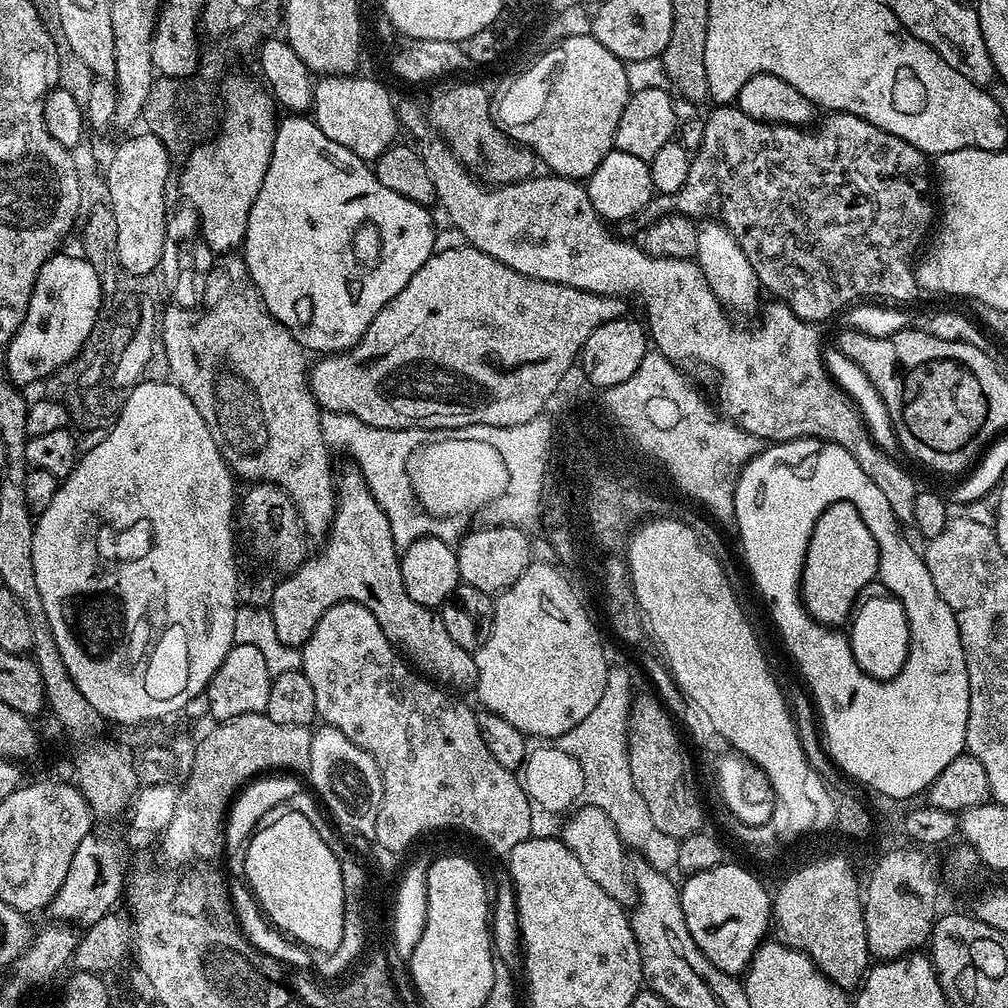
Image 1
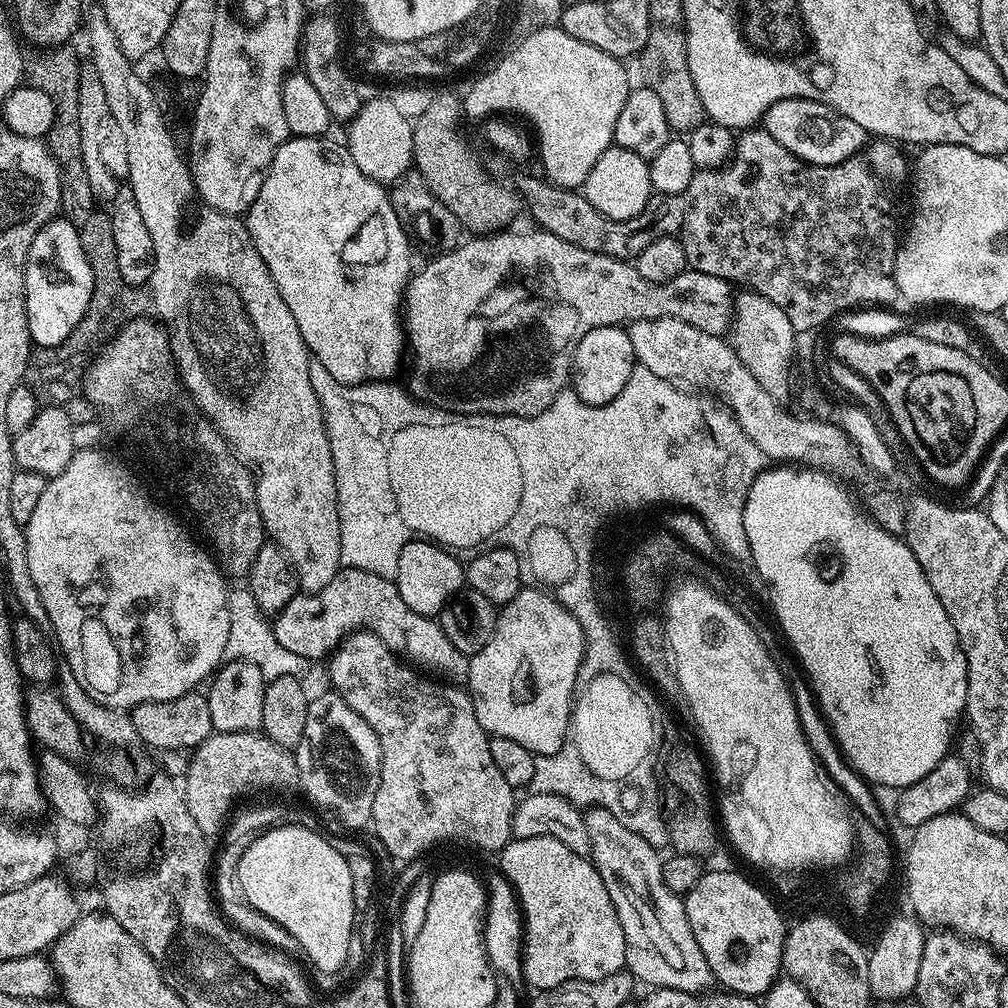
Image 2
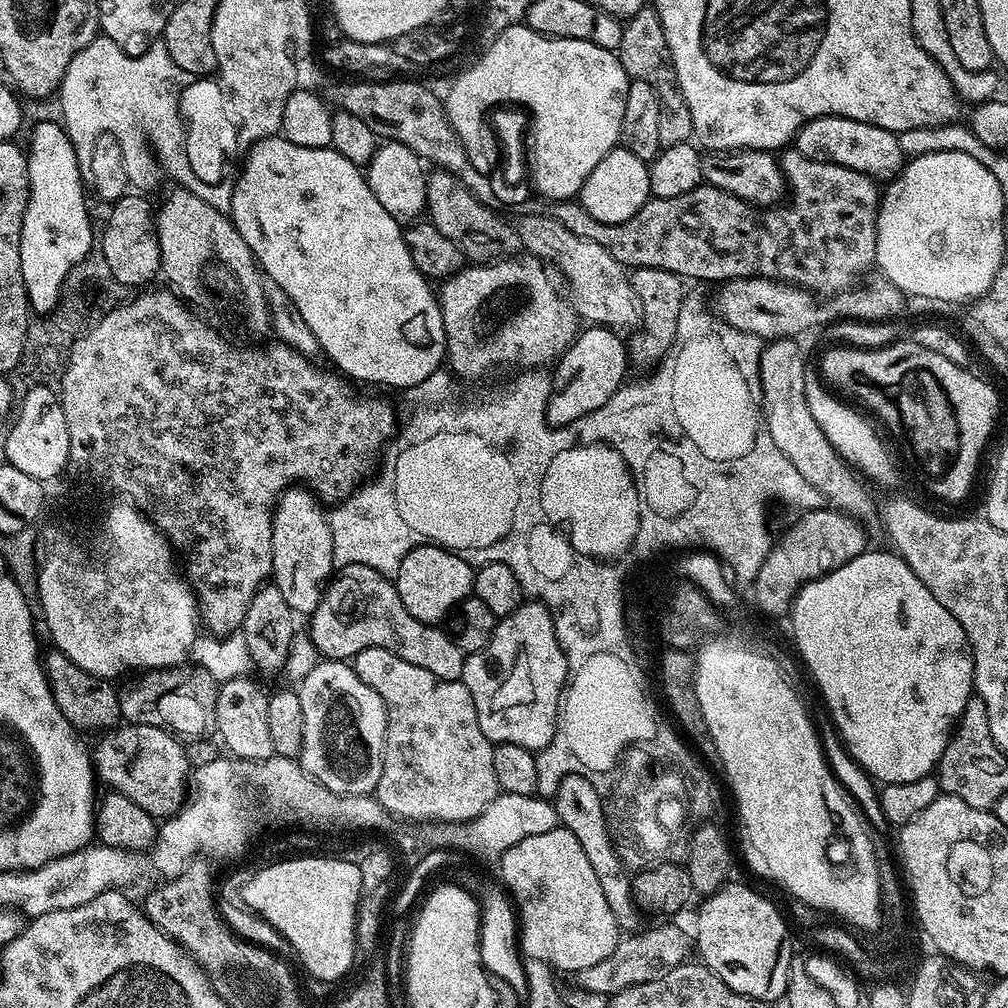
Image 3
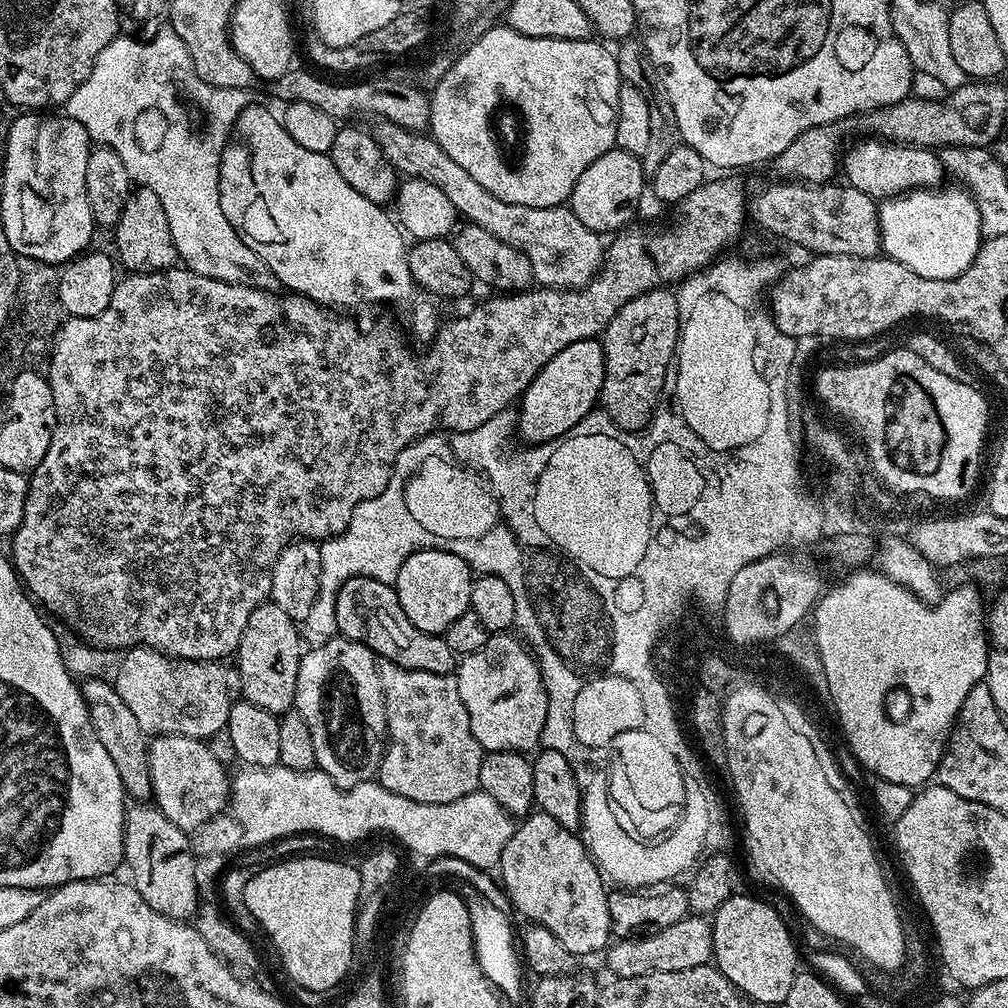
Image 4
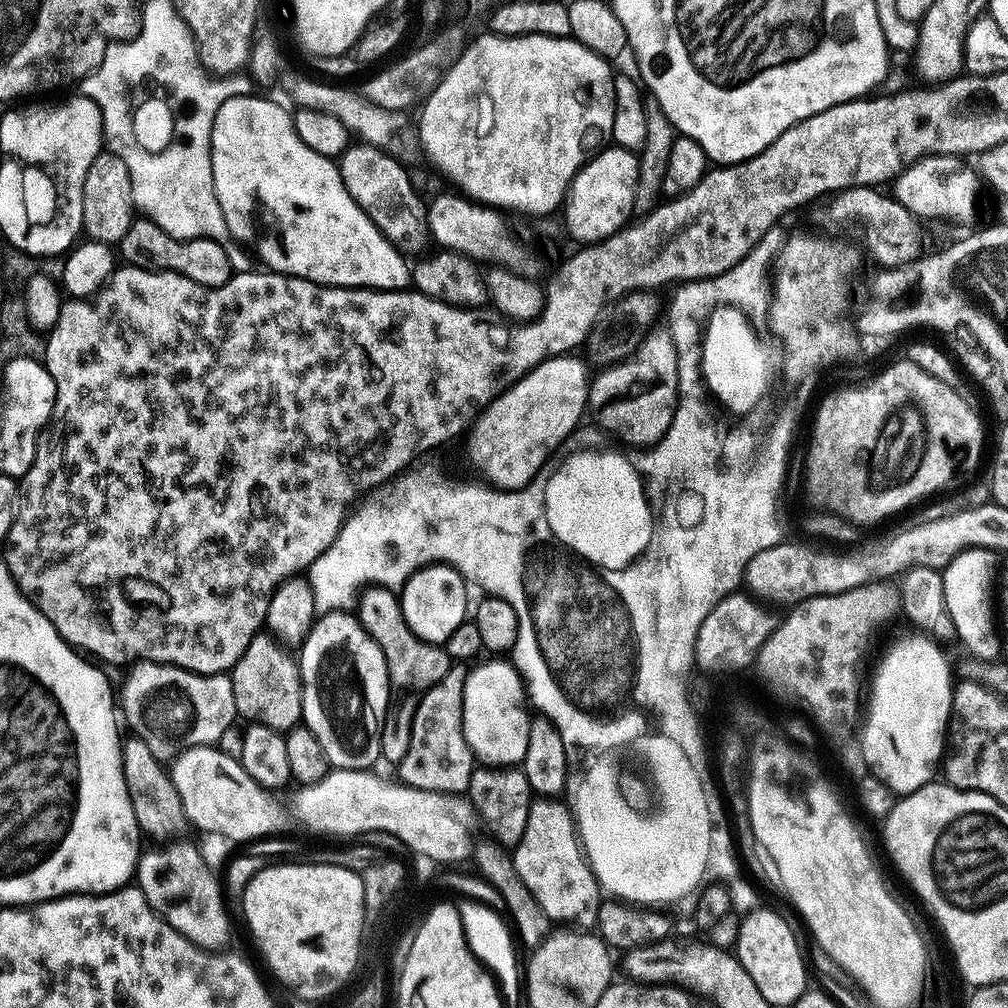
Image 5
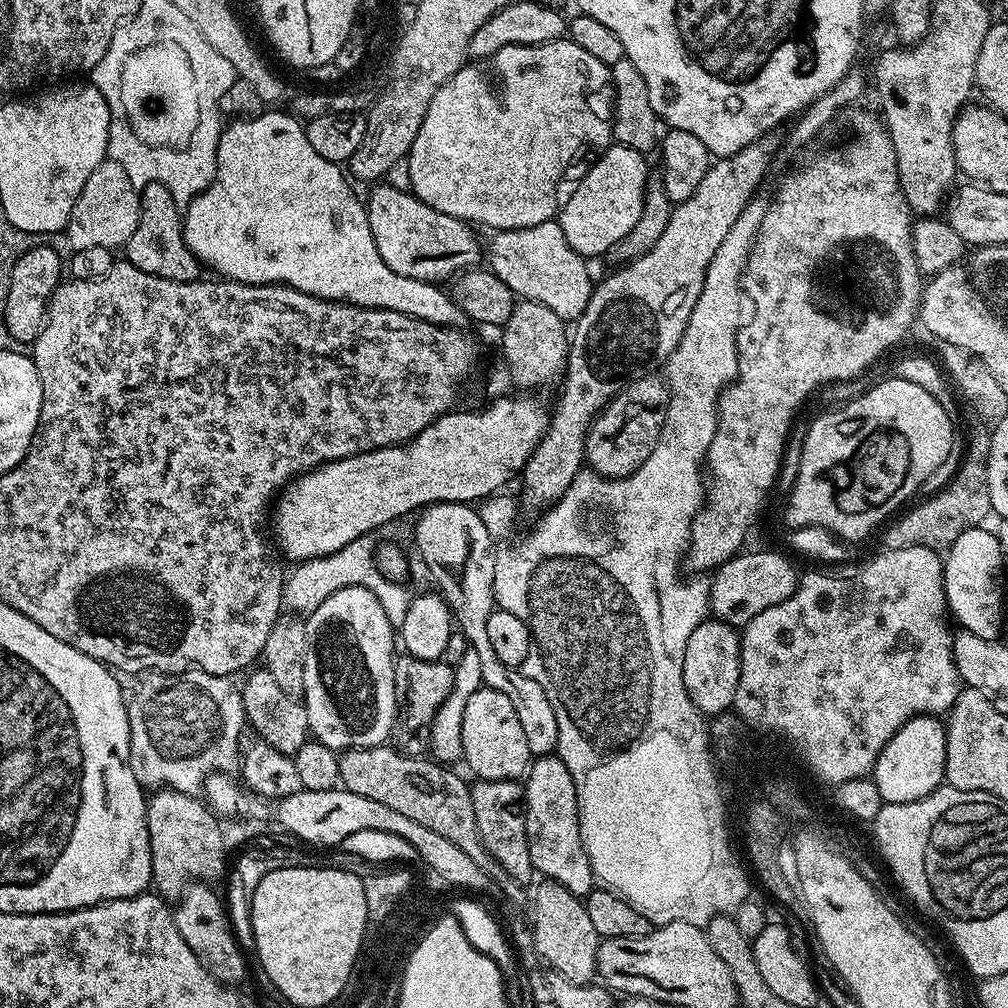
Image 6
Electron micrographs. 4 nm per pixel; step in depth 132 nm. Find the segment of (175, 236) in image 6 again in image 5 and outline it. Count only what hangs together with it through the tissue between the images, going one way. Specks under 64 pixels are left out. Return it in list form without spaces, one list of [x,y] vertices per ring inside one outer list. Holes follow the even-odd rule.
[[[133,219],[130,230],[120,239],[119,255],[125,256],[134,268],[148,268],[151,272],[177,272],[202,286],[217,288],[234,274],[230,258],[220,240],[175,240],[165,225],[151,219]]]

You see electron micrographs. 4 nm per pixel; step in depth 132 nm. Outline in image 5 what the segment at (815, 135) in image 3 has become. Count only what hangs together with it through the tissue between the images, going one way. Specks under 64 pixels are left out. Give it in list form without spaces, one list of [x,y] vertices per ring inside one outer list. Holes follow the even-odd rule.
[[[924,156],[914,162],[894,181],[894,198],[917,218],[928,220],[953,220],[968,224],[976,216],[976,199],[980,196],[982,180],[975,171],[960,168],[959,156]]]

